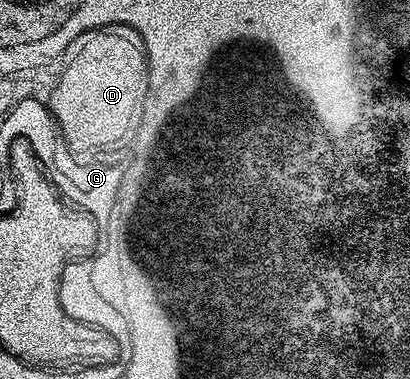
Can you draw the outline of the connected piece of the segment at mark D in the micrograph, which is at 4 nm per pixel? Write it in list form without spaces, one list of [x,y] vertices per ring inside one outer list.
[[[105,25],[102,29],[92,29],[83,35],[79,35],[79,39],[75,39],[69,44],[68,56],[69,62],[65,65],[65,70],[61,73],[61,78],[57,81],[57,86],[53,89],[53,94],[49,97],[48,112],[54,113],[56,118],[60,120],[60,126],[63,127],[63,135],[67,135],[69,142],[73,146],[78,147],[98,147],[106,148],[116,145],[133,144],[133,140],[137,138],[139,131],[139,123],[143,115],[143,107],[145,106],[145,95],[149,92],[149,59],[145,55],[145,44],[138,33],[129,25]]]

